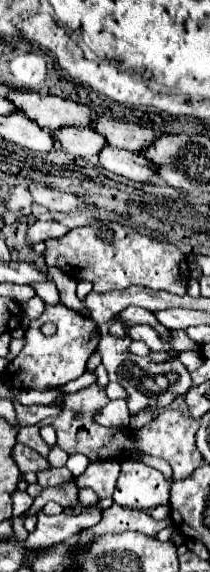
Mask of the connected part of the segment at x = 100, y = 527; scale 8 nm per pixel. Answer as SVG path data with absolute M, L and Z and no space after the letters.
M113 504L111 508L107 508L103 512L103 518L95 528L81 532L77 546L89 546L95 540L95 536L101 536L101 534L107 534L107 532L135 530L135 532L141 532L141 534L147 534L147 536L153 538L159 530L163 530L167 526L171 526L169 518L153 520L143 510L133 510L133 508L125 508L125 506Z

